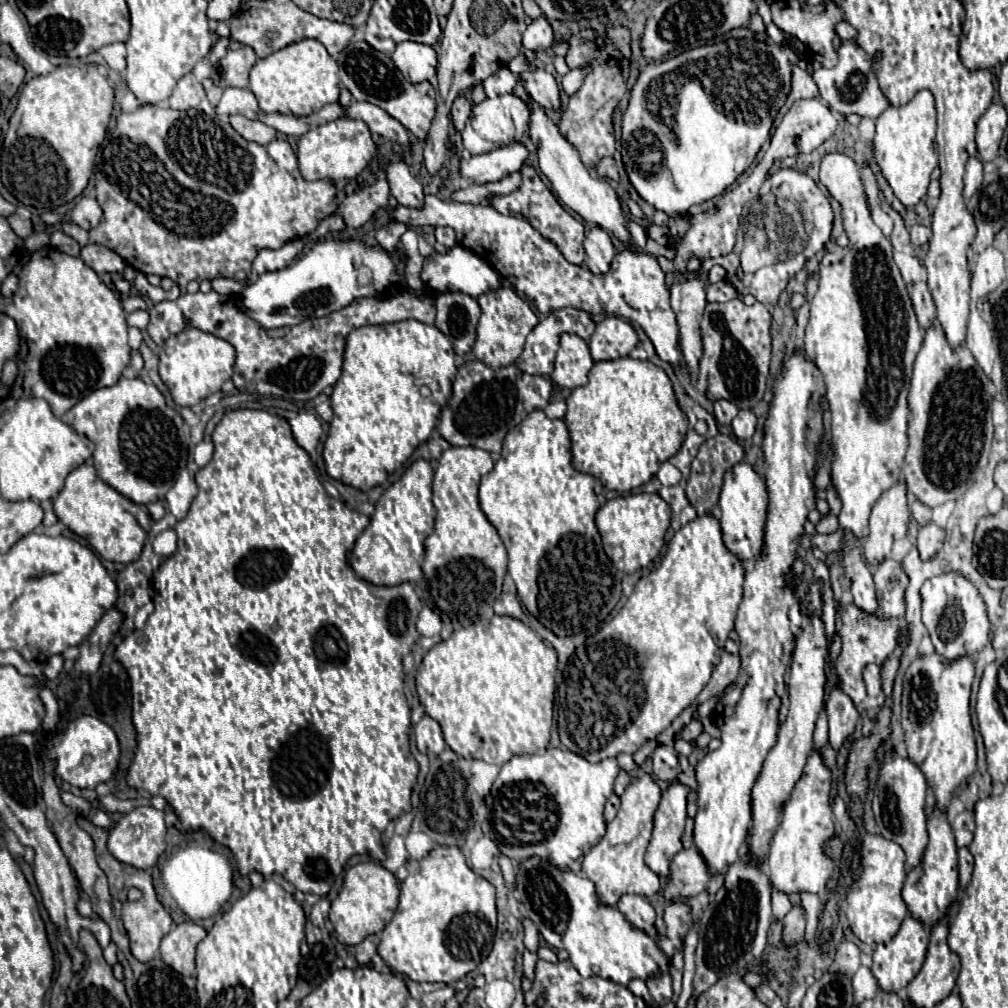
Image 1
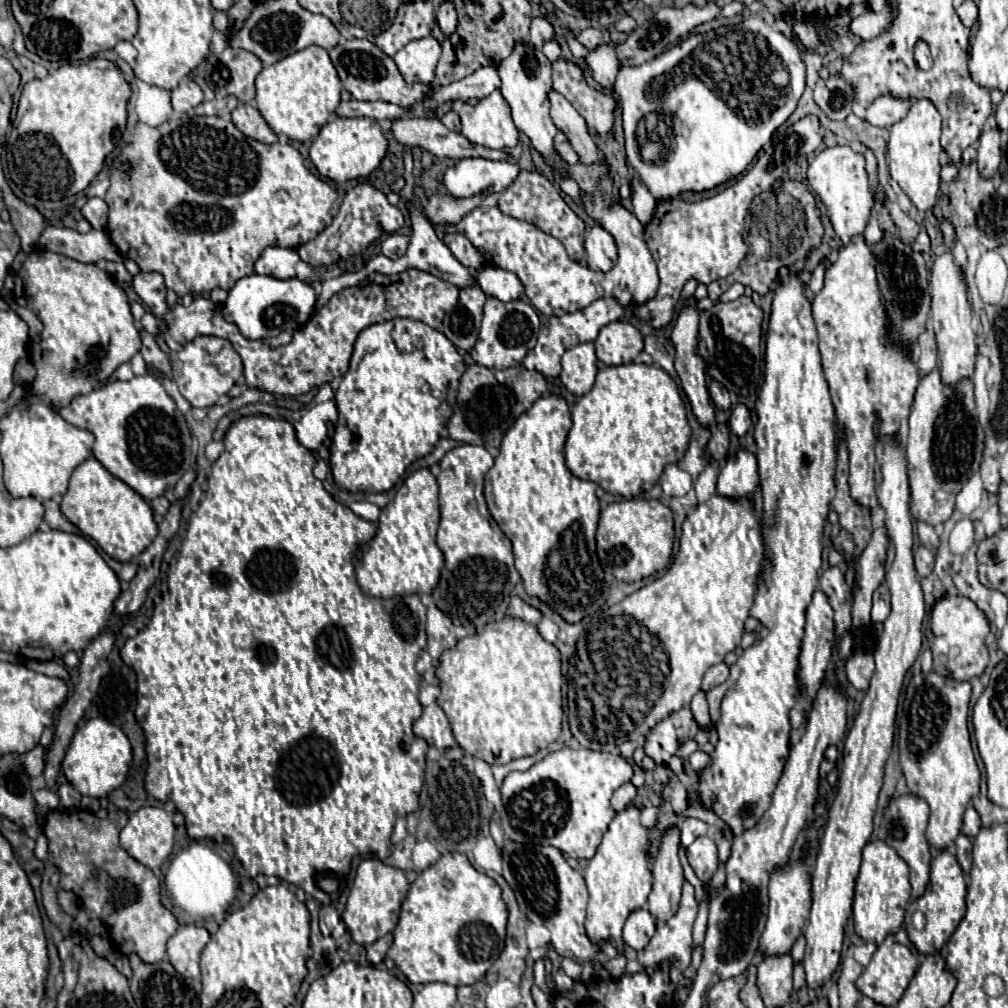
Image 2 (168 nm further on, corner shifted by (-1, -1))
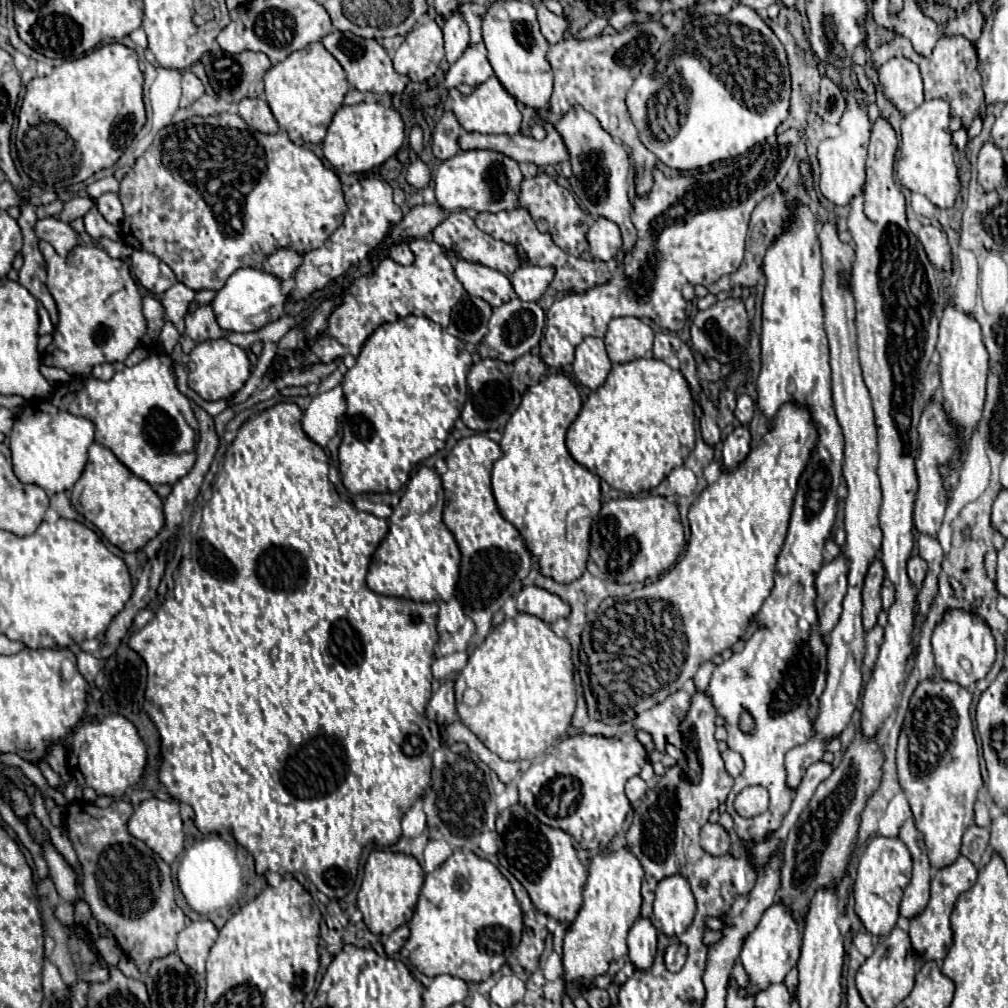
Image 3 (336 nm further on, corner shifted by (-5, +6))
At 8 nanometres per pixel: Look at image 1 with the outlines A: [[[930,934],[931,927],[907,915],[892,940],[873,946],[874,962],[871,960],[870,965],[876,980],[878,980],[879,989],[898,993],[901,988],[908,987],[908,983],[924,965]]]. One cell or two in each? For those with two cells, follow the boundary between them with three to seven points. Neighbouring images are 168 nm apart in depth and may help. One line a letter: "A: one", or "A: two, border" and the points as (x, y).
A: one

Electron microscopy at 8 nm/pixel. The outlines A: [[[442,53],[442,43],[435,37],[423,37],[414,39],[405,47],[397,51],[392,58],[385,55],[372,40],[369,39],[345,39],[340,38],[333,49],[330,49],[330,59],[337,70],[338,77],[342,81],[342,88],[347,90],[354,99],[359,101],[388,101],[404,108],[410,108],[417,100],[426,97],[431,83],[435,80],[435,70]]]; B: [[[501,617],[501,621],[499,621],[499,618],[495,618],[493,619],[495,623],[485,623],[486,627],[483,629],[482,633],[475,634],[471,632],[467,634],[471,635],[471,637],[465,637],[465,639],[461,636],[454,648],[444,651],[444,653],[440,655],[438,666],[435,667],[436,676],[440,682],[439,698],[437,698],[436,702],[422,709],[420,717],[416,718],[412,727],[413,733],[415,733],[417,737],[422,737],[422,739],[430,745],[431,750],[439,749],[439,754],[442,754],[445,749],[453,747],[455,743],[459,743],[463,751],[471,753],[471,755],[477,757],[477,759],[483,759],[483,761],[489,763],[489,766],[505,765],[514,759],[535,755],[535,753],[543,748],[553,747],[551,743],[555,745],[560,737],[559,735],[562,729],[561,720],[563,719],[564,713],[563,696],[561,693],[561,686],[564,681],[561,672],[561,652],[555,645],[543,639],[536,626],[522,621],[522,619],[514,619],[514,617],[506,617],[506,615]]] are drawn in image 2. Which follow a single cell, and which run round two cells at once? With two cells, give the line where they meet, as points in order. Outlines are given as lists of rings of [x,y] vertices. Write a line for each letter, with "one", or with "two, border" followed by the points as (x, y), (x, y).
A: two, border (392, 57), (398, 72), (407, 82), (425, 82), (429, 86)
B: two, border (436, 701), (444, 712), (457, 742)

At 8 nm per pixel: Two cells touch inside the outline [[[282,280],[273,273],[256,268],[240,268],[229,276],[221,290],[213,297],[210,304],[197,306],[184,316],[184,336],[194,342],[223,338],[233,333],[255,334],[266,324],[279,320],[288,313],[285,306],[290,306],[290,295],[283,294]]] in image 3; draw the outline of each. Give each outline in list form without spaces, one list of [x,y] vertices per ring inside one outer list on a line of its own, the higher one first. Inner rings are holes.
[[[240,268],[229,276],[221,290],[210,301],[217,323],[225,331],[242,333],[247,335],[255,334],[266,324],[279,320],[288,313],[285,306],[290,306],[290,295],[283,294],[281,288],[282,280],[279,280],[273,273],[265,272],[256,268]]]
[[[210,304],[197,306],[194,310],[188,311],[187,315],[184,316],[184,323],[184,336],[189,336],[196,343],[233,334],[233,332],[225,331],[219,326]]]

